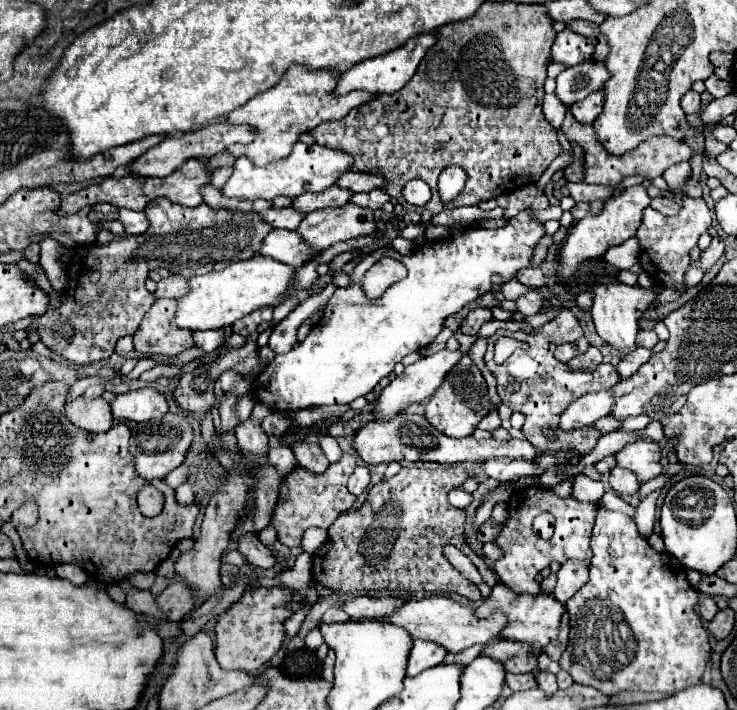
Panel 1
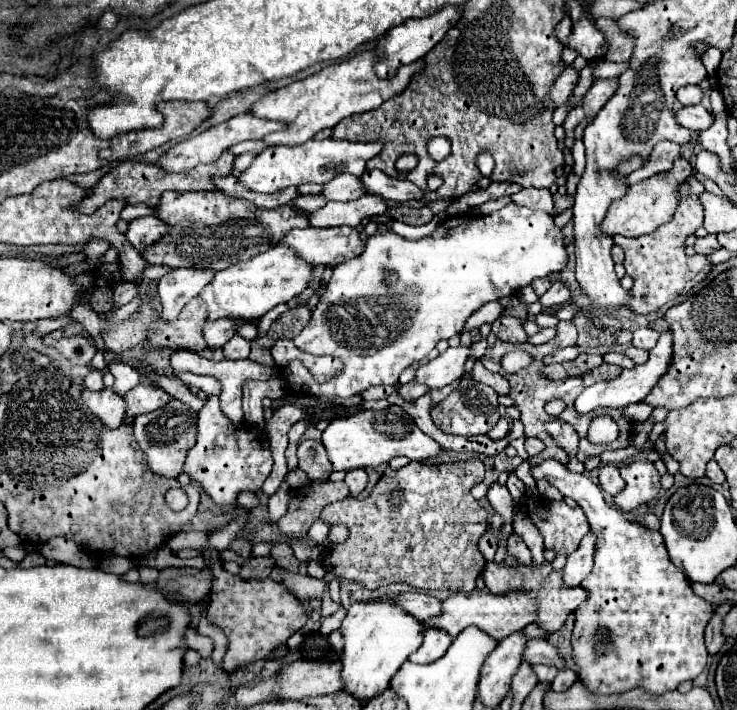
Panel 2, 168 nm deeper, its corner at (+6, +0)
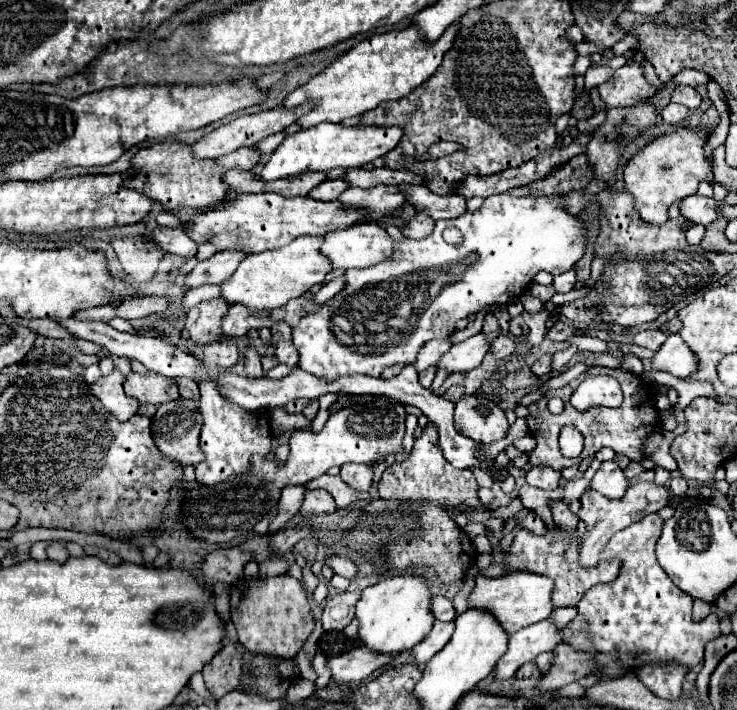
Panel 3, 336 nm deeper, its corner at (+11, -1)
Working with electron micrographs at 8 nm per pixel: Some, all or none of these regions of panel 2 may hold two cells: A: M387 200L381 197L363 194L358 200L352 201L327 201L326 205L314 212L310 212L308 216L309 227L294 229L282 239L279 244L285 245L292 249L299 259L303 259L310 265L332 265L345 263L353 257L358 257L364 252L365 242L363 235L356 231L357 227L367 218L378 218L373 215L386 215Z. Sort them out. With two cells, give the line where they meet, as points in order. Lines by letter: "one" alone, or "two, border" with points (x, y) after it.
A: two, border (309, 227), (328, 228), (346, 225), (355, 228)

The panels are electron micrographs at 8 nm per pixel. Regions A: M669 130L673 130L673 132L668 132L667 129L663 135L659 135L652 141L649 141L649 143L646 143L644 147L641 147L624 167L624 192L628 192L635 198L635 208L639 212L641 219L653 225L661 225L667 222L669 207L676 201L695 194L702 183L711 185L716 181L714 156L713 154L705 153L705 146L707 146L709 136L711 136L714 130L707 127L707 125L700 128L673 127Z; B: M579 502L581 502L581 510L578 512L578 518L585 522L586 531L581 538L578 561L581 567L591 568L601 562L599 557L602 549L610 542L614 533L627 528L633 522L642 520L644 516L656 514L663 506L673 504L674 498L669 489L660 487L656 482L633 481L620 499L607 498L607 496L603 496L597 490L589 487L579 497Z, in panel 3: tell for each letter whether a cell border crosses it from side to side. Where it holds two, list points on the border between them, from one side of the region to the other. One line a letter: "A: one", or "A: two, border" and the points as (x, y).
A: one
B: one

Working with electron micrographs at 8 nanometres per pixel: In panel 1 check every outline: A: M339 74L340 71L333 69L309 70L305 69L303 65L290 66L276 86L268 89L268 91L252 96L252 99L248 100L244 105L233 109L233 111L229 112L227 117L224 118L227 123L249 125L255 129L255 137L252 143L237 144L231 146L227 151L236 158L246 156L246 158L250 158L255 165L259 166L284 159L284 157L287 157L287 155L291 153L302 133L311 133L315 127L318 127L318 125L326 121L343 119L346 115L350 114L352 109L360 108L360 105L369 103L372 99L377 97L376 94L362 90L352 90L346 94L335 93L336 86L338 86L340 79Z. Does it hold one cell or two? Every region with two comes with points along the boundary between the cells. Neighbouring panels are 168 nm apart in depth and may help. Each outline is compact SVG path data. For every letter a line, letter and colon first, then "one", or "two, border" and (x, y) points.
A: one

